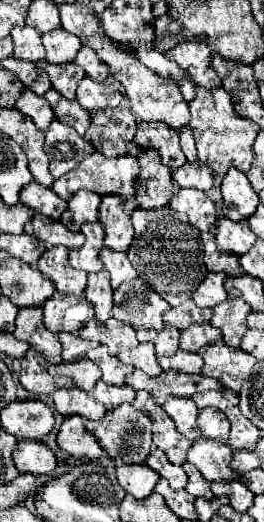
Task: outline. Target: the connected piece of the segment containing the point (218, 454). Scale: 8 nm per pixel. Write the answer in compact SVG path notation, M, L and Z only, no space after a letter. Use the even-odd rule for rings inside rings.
M197 440L193 442L193 446L187 452L187 462L191 462L193 466L199 468L199 472L209 480L209 482L229 482L235 478L235 472L231 470L229 462L231 462L231 454L233 450L229 448L229 444L219 442L219 440Z

